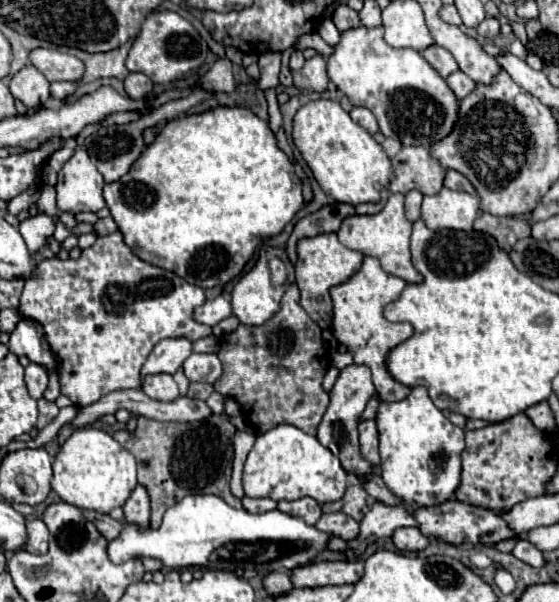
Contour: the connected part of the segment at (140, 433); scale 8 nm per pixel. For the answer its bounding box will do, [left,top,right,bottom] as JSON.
[115,416,241,528]

